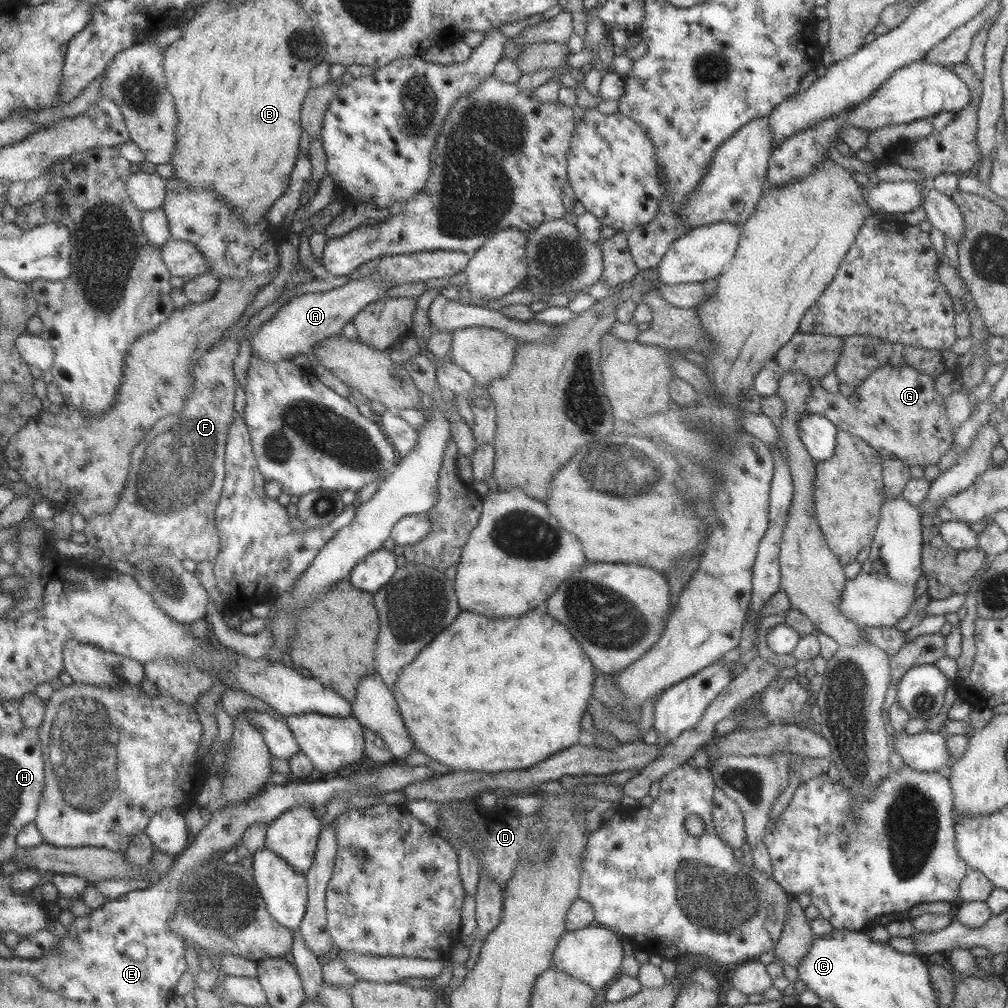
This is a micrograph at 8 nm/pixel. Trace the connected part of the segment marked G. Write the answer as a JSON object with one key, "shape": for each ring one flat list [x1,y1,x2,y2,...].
{"shape":[[884,364,871,371,857,386,851,396,825,390,815,384,810,388,805,404,806,414,820,414,830,420,837,430,856,436,875,449,882,459,896,458,909,466,931,466,939,464,939,458,947,454,952,445,952,428,945,410,944,398,937,394,932,384,934,379,921,374,914,367]]}

